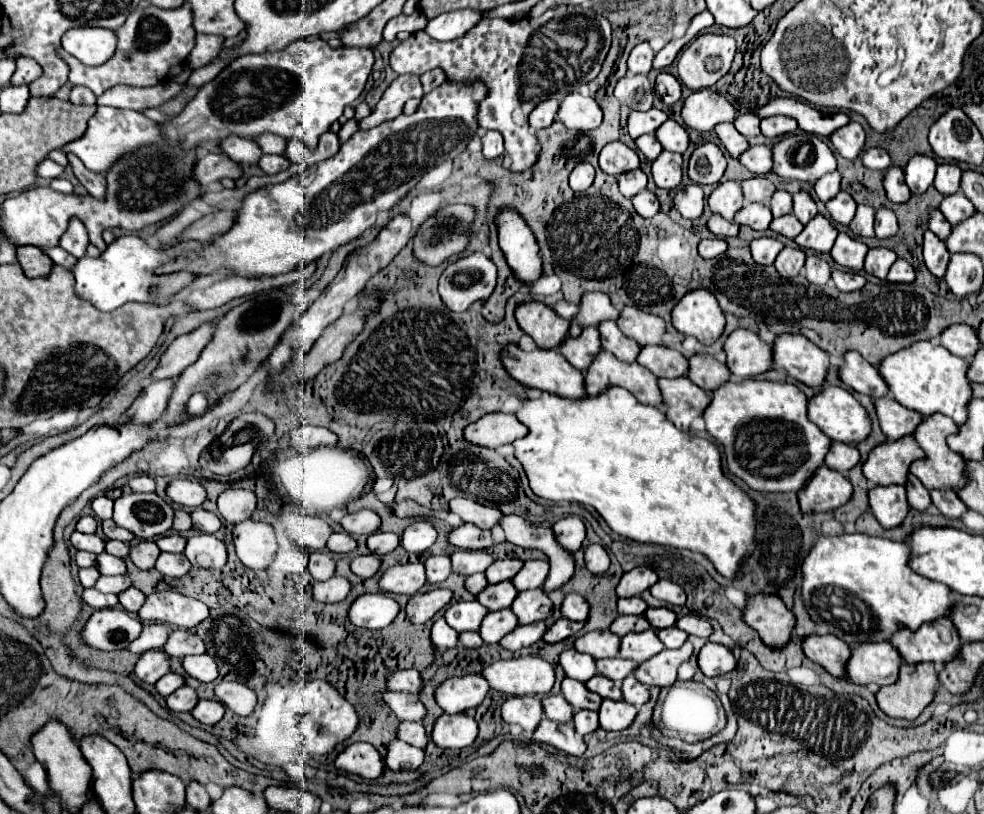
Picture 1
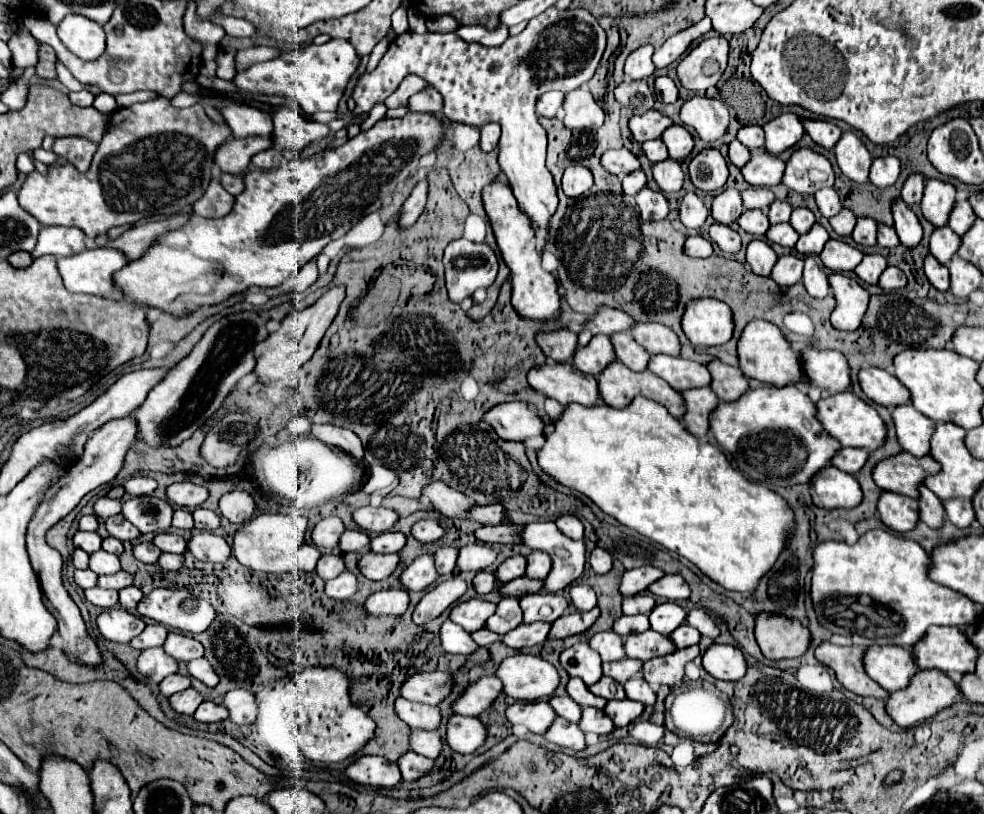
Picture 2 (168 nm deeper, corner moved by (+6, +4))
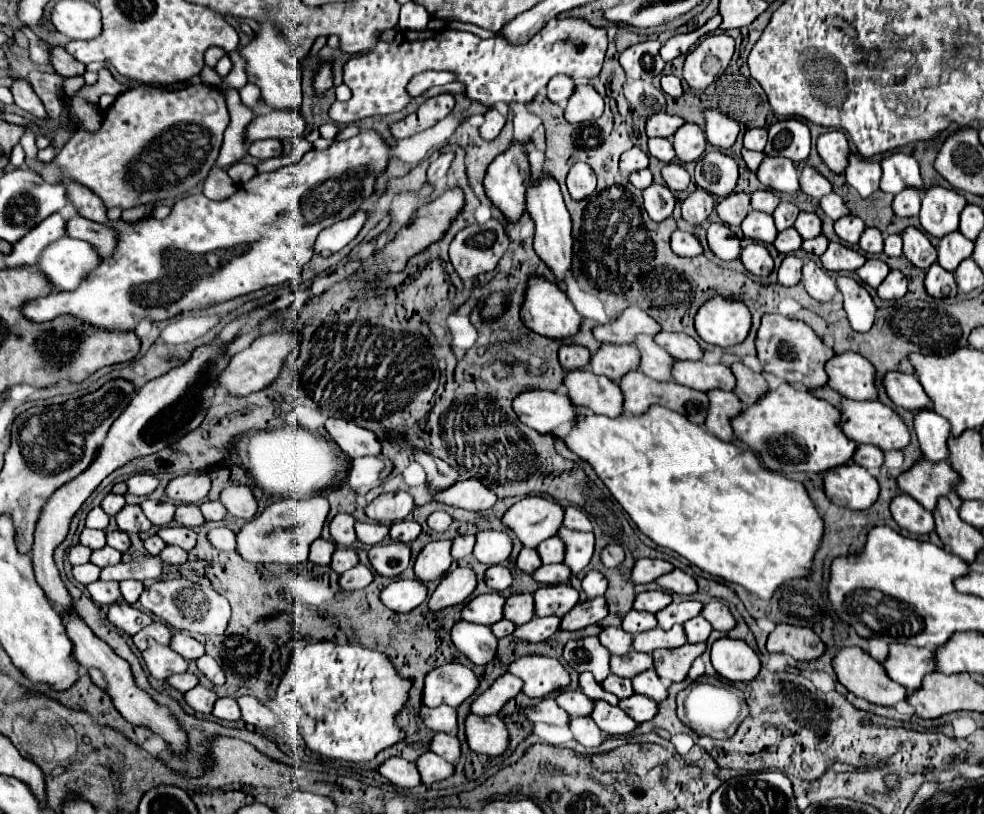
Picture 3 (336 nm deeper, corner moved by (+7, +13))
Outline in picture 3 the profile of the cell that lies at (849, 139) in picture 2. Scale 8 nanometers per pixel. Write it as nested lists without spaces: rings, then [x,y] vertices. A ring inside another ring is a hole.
[[[850,155],[850,165],[846,171],[846,181],[848,185],[852,185],[862,197],[872,195],[874,191],[880,189],[880,165],[868,159],[862,159],[858,155]]]

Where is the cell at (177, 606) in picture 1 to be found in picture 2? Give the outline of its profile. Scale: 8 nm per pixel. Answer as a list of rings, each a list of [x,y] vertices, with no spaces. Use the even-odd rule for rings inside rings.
[[[155,588],[143,596],[137,604],[137,612],[185,634],[205,632],[215,618],[215,610],[209,602],[175,588]]]

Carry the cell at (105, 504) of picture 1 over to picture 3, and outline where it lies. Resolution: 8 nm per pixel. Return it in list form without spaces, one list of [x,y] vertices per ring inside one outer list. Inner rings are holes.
[[[108,493],[104,499],[102,499],[102,509],[108,513],[108,515],[116,515],[122,507],[126,505],[124,497],[122,495],[114,495],[114,493]]]

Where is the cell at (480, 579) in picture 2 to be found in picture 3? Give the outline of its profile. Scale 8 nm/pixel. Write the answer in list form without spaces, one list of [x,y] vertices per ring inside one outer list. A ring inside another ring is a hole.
[[[494,565],[486,571],[486,585],[494,591],[504,591],[512,585],[512,573],[504,565]]]

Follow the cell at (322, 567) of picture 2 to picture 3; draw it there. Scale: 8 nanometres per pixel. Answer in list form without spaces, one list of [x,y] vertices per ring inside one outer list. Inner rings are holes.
[[[336,549],[336,551],[334,551],[330,567],[332,567],[336,573],[342,575],[344,571],[348,571],[348,569],[352,569],[352,567],[356,567],[356,565],[358,565],[358,555],[356,555],[354,549]]]

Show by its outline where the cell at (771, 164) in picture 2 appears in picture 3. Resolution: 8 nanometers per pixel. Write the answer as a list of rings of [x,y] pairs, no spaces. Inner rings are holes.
[[[766,157],[764,163],[760,165],[760,169],[756,171],[756,175],[766,187],[772,187],[776,191],[782,191],[782,193],[800,191],[800,183],[798,183],[800,173],[790,159]]]

